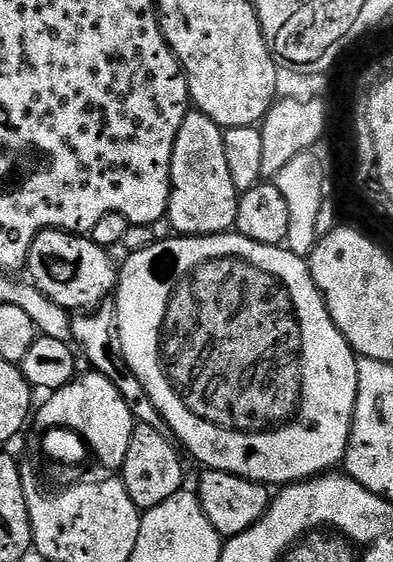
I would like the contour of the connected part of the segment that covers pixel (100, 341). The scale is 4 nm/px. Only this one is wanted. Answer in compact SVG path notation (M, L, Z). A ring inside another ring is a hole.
M105 302L91 314L76 314L72 316L72 339L71 343L78 349L79 355L89 360L91 371L102 374L110 382L114 382L118 394L126 398L126 402L132 411L132 419L137 424L145 424L155 430L156 433L166 437L172 436L172 427L165 422L162 414L150 402L142 382L138 382L138 374L130 370L126 358L120 349L120 337L116 333L116 306L115 303ZM77 344L77 345L76 345ZM80 347L80 348L79 348ZM84 355L84 356L83 356Z

